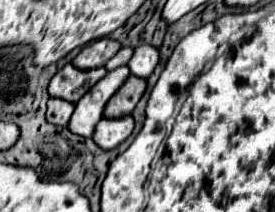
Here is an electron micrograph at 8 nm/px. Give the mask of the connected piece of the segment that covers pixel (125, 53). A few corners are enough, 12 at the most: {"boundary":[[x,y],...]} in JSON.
{"boundary":[[122,49],[106,63],[106,69],[112,71],[120,65],[128,65],[134,49]]}

